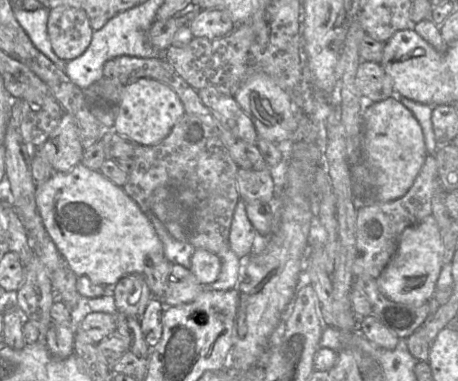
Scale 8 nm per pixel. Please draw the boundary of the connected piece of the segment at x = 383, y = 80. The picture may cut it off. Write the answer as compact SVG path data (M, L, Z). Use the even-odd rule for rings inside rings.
M363 61L359 64L355 85L367 103L375 103L394 95L393 82L380 63Z

